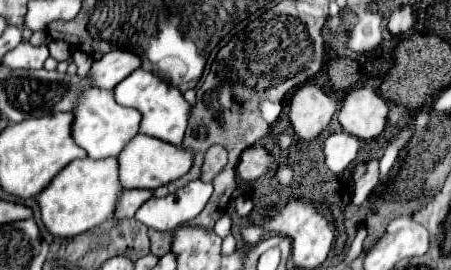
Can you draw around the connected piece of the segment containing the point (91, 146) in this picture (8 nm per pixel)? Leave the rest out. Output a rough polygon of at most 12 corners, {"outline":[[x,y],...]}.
{"outline":[[82,90],[72,138],[92,160],[118,156],[140,112],[112,90]]}

